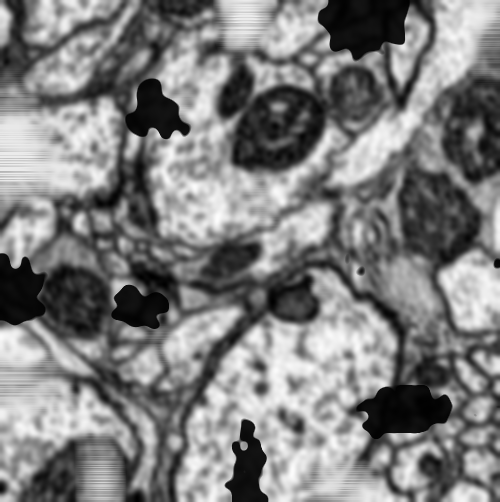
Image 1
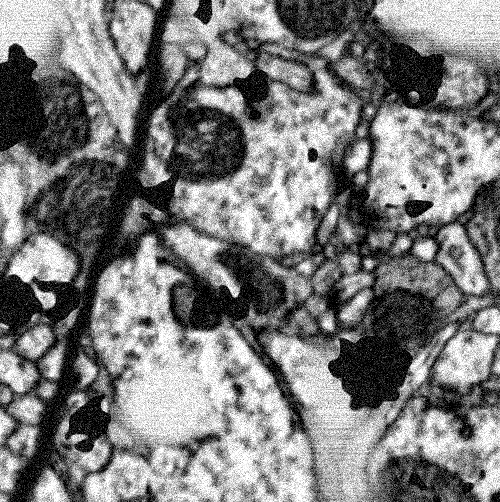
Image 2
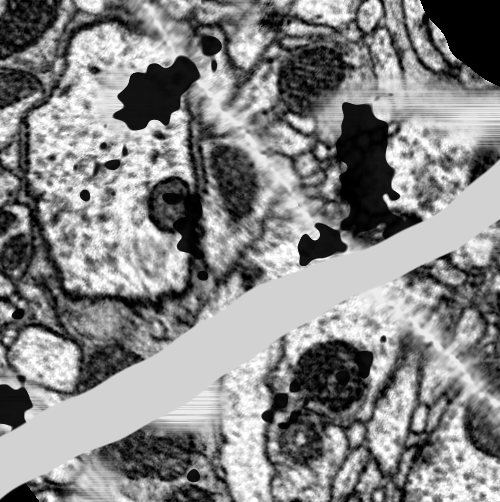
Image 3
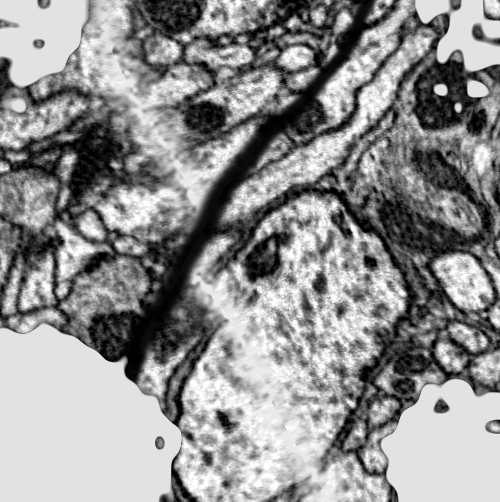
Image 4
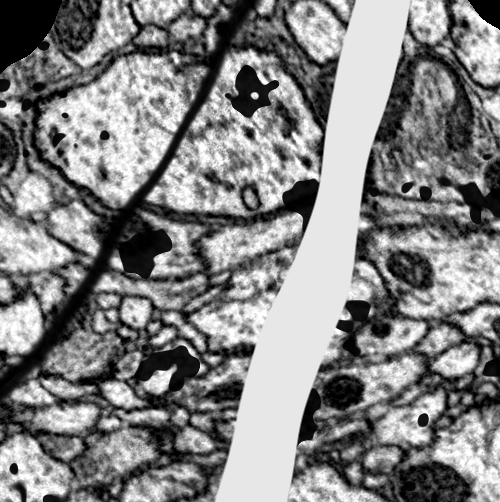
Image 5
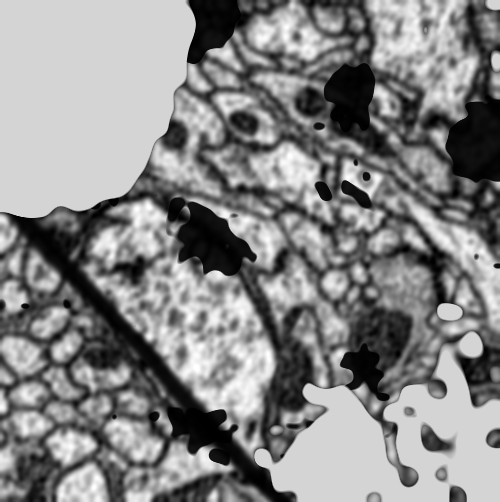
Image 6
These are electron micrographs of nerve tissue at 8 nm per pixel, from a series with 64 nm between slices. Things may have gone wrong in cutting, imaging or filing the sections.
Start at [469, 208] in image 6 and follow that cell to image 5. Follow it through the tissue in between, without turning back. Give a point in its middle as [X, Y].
[66, 447]

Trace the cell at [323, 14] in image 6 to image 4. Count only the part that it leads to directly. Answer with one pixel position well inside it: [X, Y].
[161, 52]

